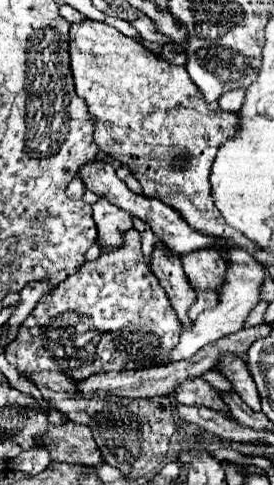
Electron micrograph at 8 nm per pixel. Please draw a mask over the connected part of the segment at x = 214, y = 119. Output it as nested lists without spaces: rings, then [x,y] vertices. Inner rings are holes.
[[[83,19],[81,23],[73,23],[69,29],[69,59],[71,59],[71,73],[73,73],[73,81],[75,81],[75,91],[79,97],[85,99],[91,117],[95,119],[95,143],[99,145],[99,151],[113,157],[119,165],[127,165],[131,173],[135,173],[135,179],[141,183],[143,187],[143,195],[151,195],[153,199],[163,199],[163,203],[167,203],[169,207],[175,207],[175,211],[179,211],[179,215],[183,215],[183,219],[187,219],[187,223],[191,223],[191,227],[195,231],[207,233],[207,207],[215,207],[213,199],[211,199],[211,187],[209,187],[209,171],[211,171],[211,161],[215,159],[217,149],[235,135],[237,131],[237,115],[235,113],[225,113],[219,109],[217,103],[207,103],[203,99],[203,93],[199,91],[199,87],[195,87],[195,83],[191,81],[191,77],[187,75],[185,67],[175,67],[167,61],[161,61],[159,57],[155,57],[151,51],[147,51],[141,43],[125,37],[123,33],[119,33],[115,27],[107,25],[107,23],[99,23],[99,21],[91,21],[91,19]],[[177,155],[185,155],[187,159],[171,159]]]

